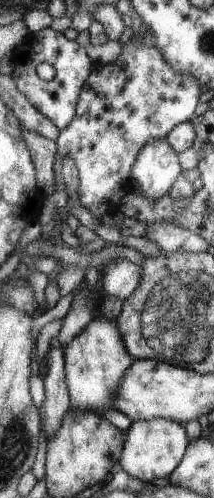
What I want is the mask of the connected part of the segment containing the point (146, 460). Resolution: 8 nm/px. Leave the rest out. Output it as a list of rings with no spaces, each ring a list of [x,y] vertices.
[[[167,417],[133,421],[125,434],[124,450],[118,460],[120,469],[142,482],[167,477],[180,464],[188,446],[185,431],[181,424]]]

